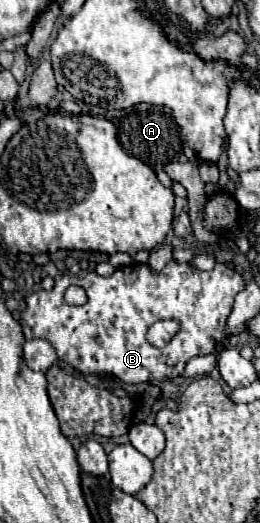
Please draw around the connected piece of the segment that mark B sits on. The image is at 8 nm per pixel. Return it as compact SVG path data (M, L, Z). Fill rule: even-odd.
M174 259L162 271L154 271L150 265L130 265L116 269L110 277L96 273L86 277L62 275L52 291L40 289L26 299L20 325L26 339L40 337L50 341L58 357L82 373L108 375L122 383L176 379L192 357L210 355L218 347L234 297L242 289L242 275L222 263L216 263L212 271L200 271ZM70 285L86 291L88 301L84 305L68 305L64 301L64 291ZM162 319L176 319L180 331L166 347L156 349L146 341L146 331Z

